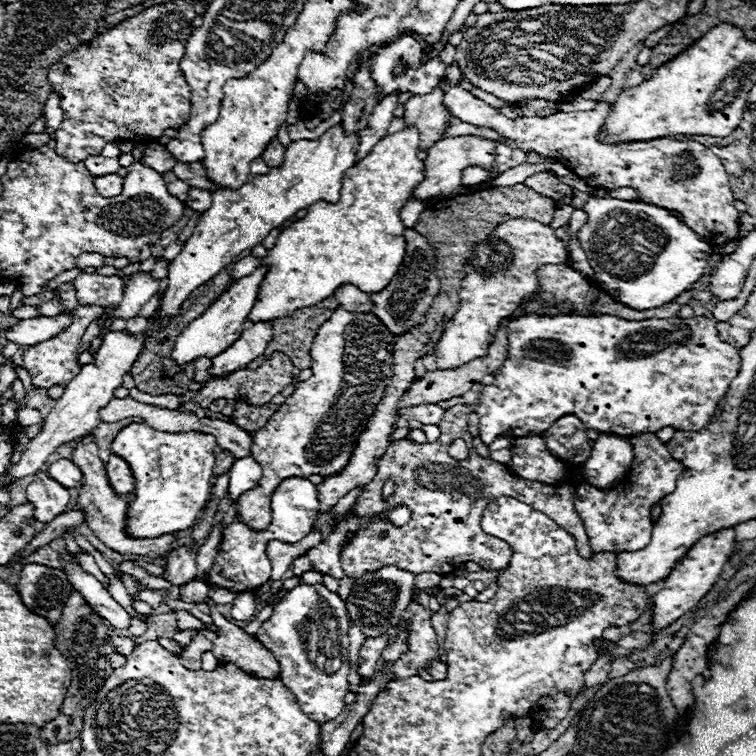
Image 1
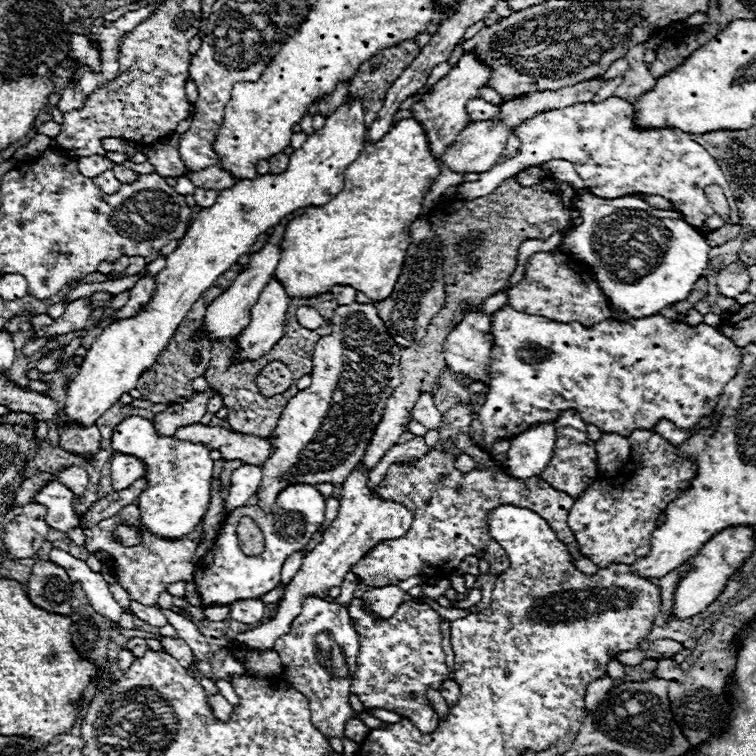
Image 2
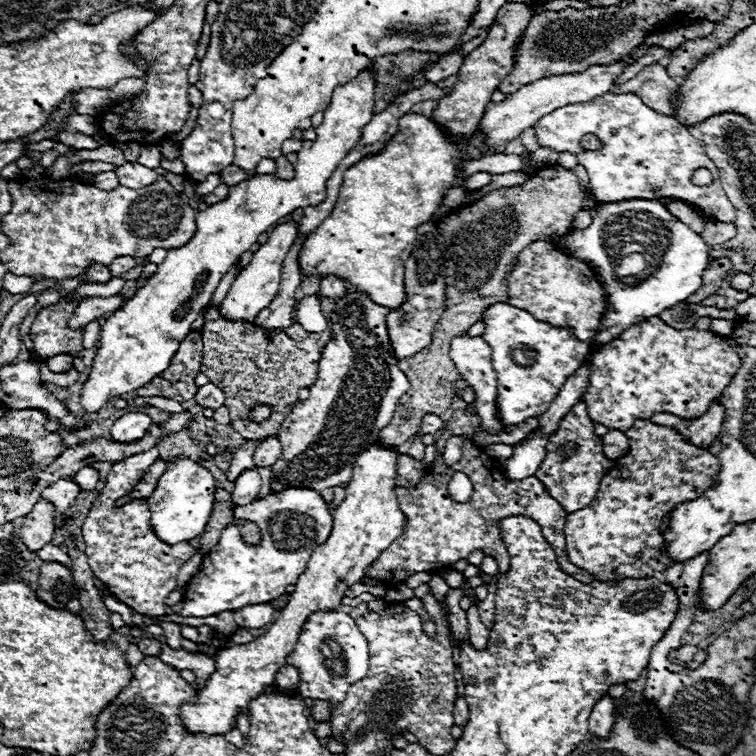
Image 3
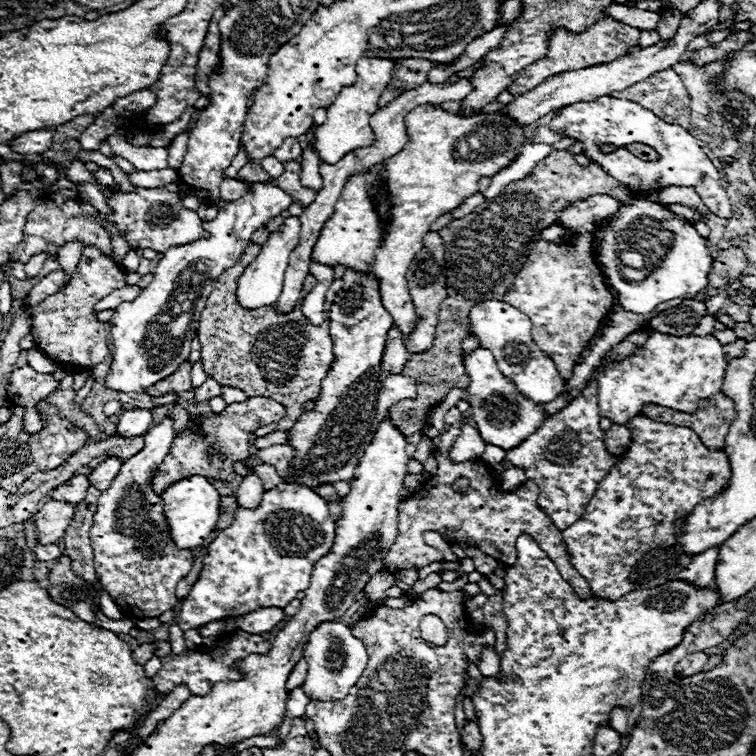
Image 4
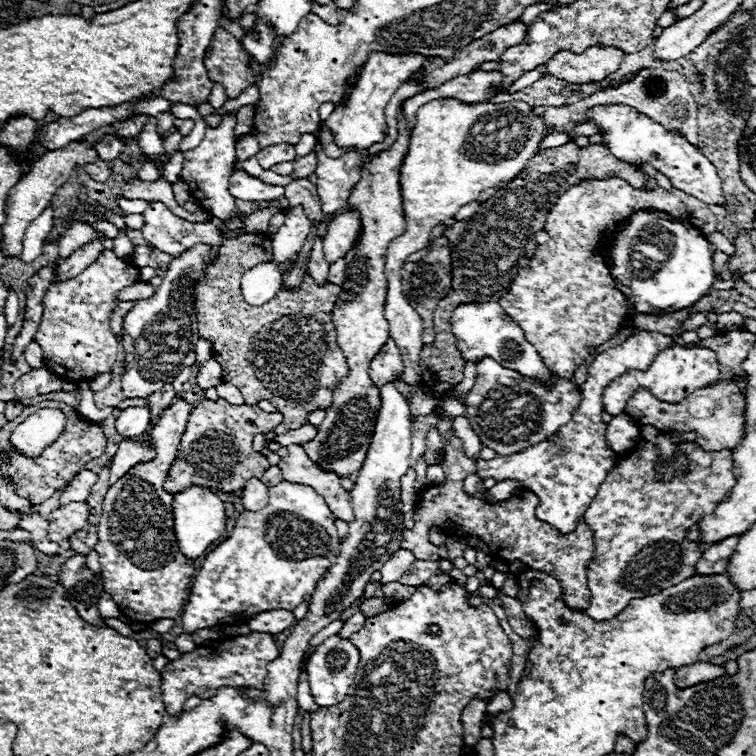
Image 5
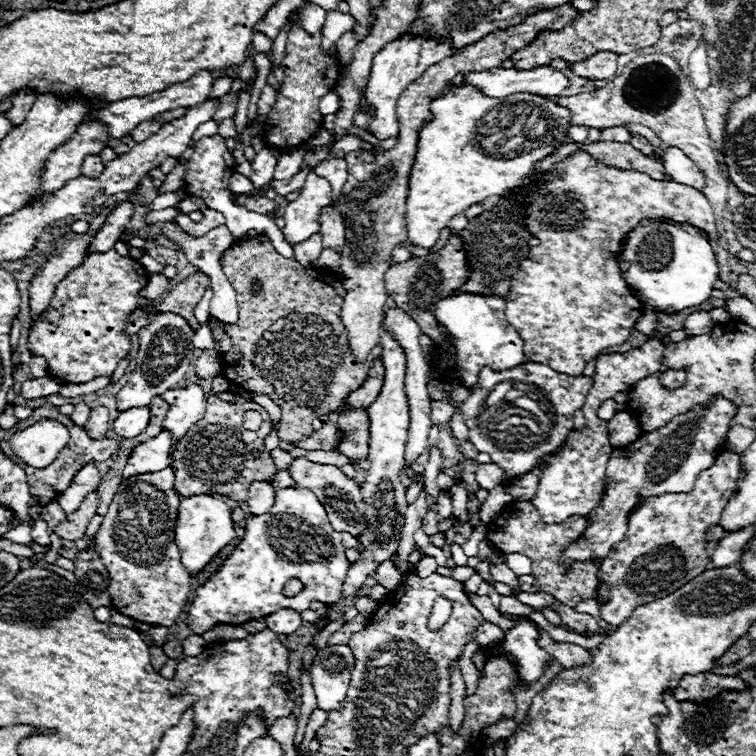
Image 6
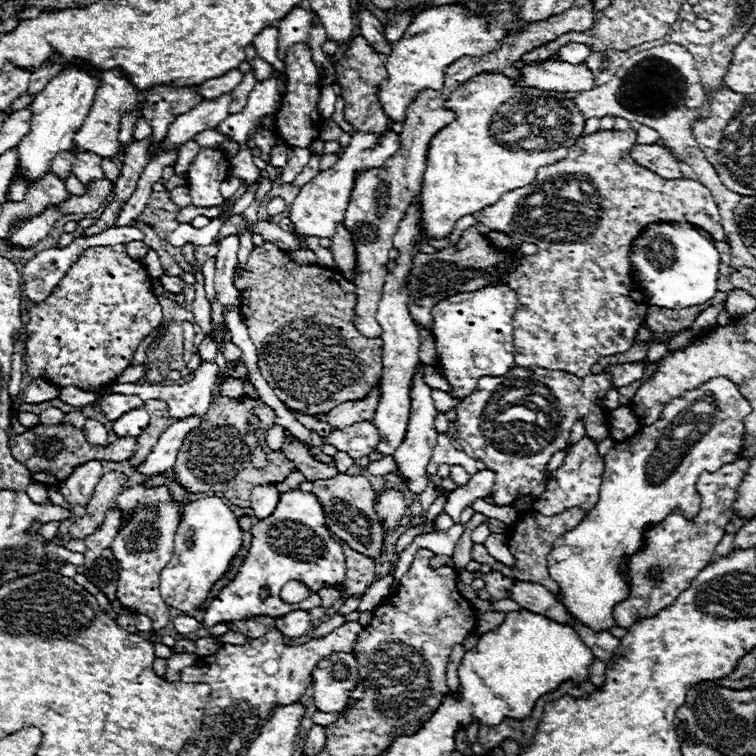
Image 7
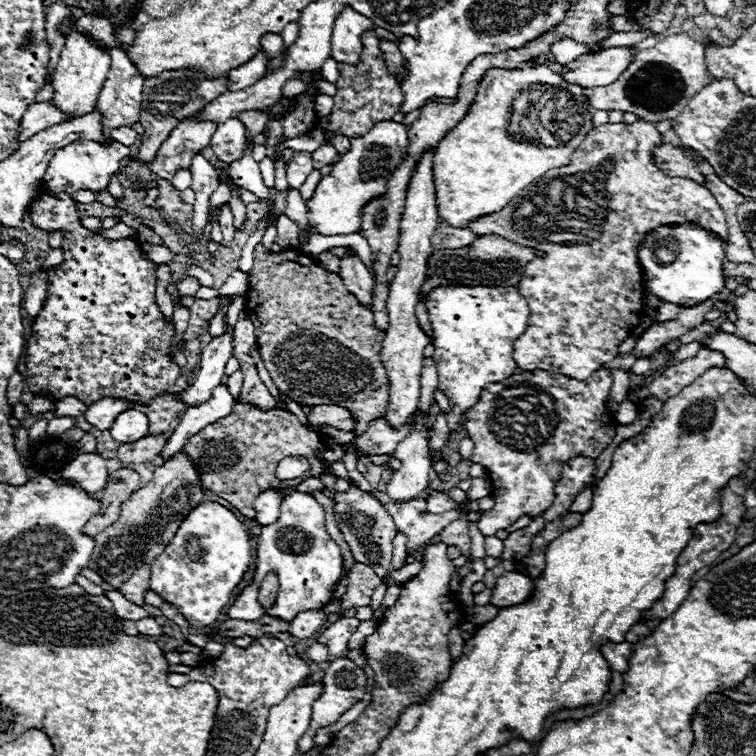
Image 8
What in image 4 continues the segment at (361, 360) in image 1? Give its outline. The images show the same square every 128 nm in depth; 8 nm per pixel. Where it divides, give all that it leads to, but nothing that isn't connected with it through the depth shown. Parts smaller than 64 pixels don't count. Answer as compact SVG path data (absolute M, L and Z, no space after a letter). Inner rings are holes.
M348 268L342 282L344 288L336 294L330 306L330 336L334 342L336 362L322 382L316 410L304 412L292 430L288 430L288 444L296 450L294 468L298 470L298 478L290 482L304 486L350 480L360 456L364 456L366 446L372 442L378 424L388 416L388 408L400 400L416 398L416 382L412 378L384 376L380 370L392 318L382 306L376 276Z

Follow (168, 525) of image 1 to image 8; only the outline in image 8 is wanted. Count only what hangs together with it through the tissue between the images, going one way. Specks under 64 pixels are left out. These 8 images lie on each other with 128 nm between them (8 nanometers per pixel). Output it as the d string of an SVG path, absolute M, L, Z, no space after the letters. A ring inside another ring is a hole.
M130 408L130 410L122 412L120 416L116 416L116 420L110 428L110 434L120 444L136 442L136 440L148 436L148 418L144 412ZM202 502L180 524L166 550L156 556L150 570L150 588L178 608L192 626L212 626L232 604L236 586L252 564L248 528L218 502Z

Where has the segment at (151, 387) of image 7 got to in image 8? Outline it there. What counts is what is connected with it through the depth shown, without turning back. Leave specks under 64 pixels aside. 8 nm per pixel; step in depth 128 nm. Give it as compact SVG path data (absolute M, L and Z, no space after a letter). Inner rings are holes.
M224 318L224 334L212 338L208 346L204 346L200 354L200 370L196 380L192 380L190 388L182 390L182 400L188 406L196 406L206 402L212 396L212 390L224 382L226 362L232 356L234 330L228 328L228 318Z

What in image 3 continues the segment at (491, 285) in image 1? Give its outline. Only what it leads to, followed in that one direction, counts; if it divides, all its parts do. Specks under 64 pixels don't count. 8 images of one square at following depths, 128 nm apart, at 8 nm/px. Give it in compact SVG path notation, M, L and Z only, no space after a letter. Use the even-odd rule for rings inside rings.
M460 336L460 338L454 338L454 340L452 340L450 358L452 358L452 362L456 364L458 372L464 376L464 380L468 382L468 386L470 386L470 388L474 390L474 394L476 394L476 414L482 418L482 420L480 420L480 426L482 426L486 432L500 434L500 432L510 432L510 428L504 428L504 424L502 424L500 418L498 418L498 406L496 406L496 400L498 400L498 378L496 378L496 370L492 368L490 356L492 356L490 346L488 346L480 336L478 336L478 338Z

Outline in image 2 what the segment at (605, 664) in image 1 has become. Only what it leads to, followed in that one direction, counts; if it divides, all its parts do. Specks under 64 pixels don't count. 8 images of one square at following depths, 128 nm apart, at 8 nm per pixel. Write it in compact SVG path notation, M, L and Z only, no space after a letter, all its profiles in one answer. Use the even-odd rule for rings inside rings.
M606 674L604 678L600 678L600 680L596 680L596 682L592 682L588 686L588 692L586 692L586 710L588 712L594 712L596 710L596 704L600 704L600 700L604 700L604 696L612 690L612 684L614 682Z

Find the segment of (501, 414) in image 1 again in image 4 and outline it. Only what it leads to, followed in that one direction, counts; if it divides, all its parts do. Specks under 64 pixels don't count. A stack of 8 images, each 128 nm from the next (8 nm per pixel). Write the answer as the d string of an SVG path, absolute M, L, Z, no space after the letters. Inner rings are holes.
M486 300L478 306L472 306L468 316L472 324L472 336L478 338L480 348L488 348L494 354L500 372L512 378L524 396L538 404L546 404L552 402L564 390L564 378L558 374L554 362L546 358L532 340L532 324L526 314L522 314L506 302ZM650 330L650 338L646 340L646 346L636 354L626 358L624 362L616 366L604 368L604 372L598 374L598 396L600 396L600 416L610 418L614 424L626 424L632 416L636 416L642 408L642 404L658 404L680 412L694 412L698 402L702 398L708 398L722 390L724 370L728 362L724 360L722 344L714 336L672 336L672 334L660 334Z

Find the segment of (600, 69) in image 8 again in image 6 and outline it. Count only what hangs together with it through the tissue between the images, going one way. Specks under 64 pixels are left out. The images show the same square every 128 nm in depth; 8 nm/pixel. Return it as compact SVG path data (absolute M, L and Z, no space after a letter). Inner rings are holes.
M540 66L534 70L504 70L494 68L492 72L472 72L464 76L456 76L450 88L472 84L478 86L486 96L502 98L516 92L530 92L538 96L558 96L562 90L570 86L570 80L550 66Z

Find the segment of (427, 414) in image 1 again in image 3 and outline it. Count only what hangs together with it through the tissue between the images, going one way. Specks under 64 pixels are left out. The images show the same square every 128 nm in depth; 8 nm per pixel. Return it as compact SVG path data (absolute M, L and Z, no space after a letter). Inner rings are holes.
M430 414L430 416L424 416L424 422L422 422L422 434L436 434L438 430L442 430L446 426L446 422L436 416L436 414Z

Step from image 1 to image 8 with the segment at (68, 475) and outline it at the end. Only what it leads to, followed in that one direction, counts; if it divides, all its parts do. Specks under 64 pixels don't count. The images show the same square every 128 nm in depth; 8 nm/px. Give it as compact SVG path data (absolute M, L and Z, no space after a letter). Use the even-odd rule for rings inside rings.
M220 384L220 388L216 388L212 392L212 396L200 404L200 406L192 406L184 412L180 424L176 426L176 430L172 432L166 448L162 450L162 458L172 458L176 452L182 450L182 446L202 428L206 428L208 424L214 424L216 420L230 416L232 406L238 402L238 398L234 398L228 390L228 386Z

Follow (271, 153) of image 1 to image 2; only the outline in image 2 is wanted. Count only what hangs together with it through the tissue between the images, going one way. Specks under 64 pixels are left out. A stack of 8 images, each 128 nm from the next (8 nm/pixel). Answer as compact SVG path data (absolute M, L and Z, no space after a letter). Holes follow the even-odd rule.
M280 152L280 154L272 156L272 158L268 160L268 164L270 164L270 168L272 168L272 174L282 174L282 172L288 168L288 156L286 156L284 152Z

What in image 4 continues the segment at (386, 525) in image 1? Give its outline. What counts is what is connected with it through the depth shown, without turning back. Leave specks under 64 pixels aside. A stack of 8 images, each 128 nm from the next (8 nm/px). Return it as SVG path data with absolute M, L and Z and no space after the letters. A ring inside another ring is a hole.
M462 422L448 426L446 432L436 440L434 458L438 460L438 472L434 476L430 476L416 494L412 494L408 500L400 502L400 532L398 532L392 548L388 550L388 556L384 558L384 570L396 572L402 568L412 568L412 566L422 568L422 566L442 560L442 554L436 548L424 544L422 534L426 530L436 530L450 544L460 544L462 548L474 546L474 548L482 550L484 554L504 562L506 566L512 566L518 560L516 540L518 540L518 536L528 532L528 536L532 536L540 544L540 548L544 548L544 552L548 552L548 556L556 564L560 576L564 576L564 580L568 580L568 584L572 584L576 596L580 596L580 600L586 600L592 594L590 586L578 574L578 570L570 564L568 546L566 546L560 530L556 530L554 522L538 506L538 486L534 482L526 482L512 492L502 492L498 488L496 480L492 478L490 470L482 462L454 462L450 458L450 448L460 434L460 424ZM460 476L470 480L468 490L464 494L454 490L454 484Z

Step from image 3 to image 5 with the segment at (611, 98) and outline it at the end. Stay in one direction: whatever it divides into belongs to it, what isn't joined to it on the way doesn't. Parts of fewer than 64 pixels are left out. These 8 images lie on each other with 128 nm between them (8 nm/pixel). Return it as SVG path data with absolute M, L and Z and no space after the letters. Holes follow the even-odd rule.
M596 106L592 110L592 122L600 124L604 130L604 144L610 148L610 152L626 162L632 164L642 164L650 162L654 168L658 168L664 176L672 180L674 188L680 188L682 192L688 192L690 196L696 196L698 200L706 204L716 204L724 206L724 192L722 192L722 182L718 178L716 168L712 162L702 156L692 144L688 144L686 138L672 134L664 130L660 124L652 122L650 118L638 114L630 106Z

